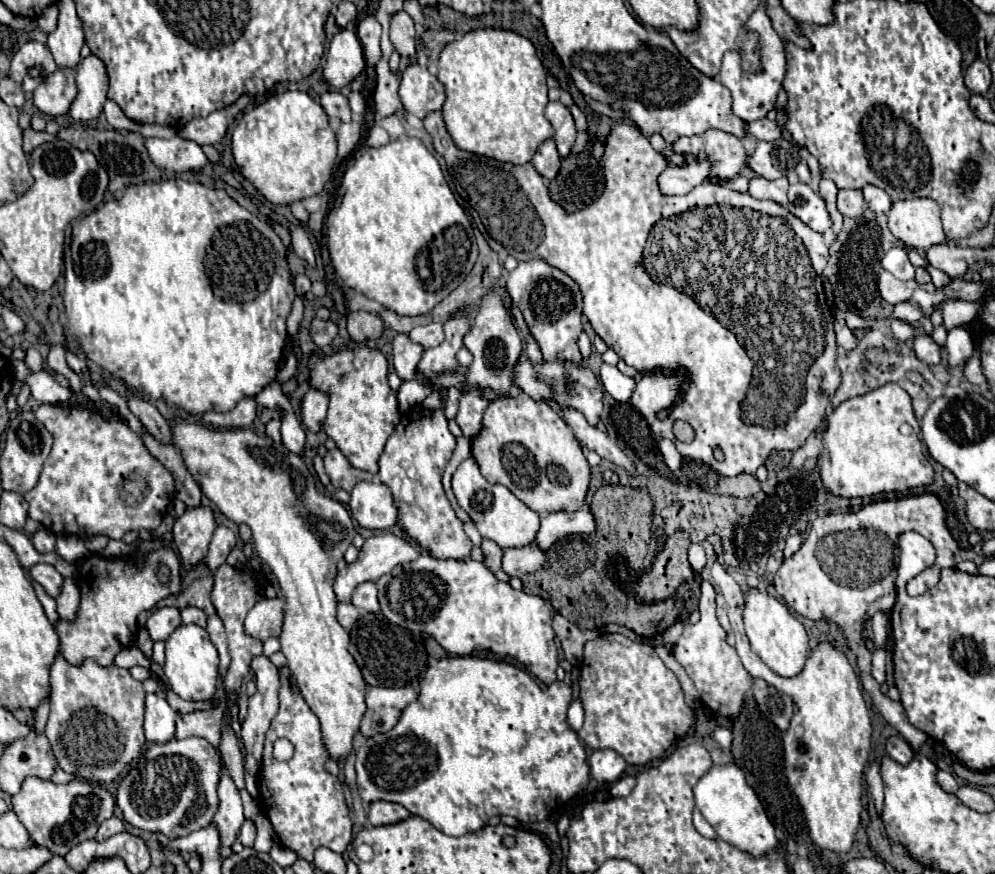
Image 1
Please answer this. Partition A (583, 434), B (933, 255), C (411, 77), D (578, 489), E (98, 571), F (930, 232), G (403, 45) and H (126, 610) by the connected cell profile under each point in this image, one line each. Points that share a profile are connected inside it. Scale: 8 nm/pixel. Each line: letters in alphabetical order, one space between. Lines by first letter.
A
B
C
D
E H
F
G

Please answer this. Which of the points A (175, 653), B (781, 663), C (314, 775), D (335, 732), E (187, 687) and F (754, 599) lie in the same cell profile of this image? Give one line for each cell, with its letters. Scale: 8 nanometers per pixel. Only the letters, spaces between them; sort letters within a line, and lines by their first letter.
A E
B F
C
D

